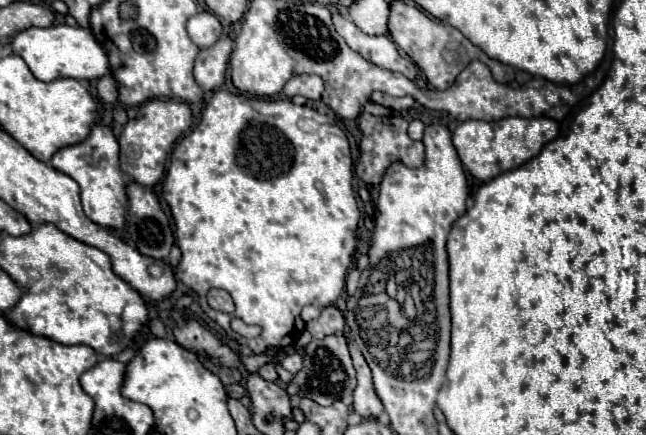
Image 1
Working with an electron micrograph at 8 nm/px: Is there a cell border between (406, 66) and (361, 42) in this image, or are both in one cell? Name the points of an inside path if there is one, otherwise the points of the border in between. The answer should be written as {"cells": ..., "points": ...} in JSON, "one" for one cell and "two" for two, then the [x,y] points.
{"cells":"one","points":[[395,66],[390,57]]}

